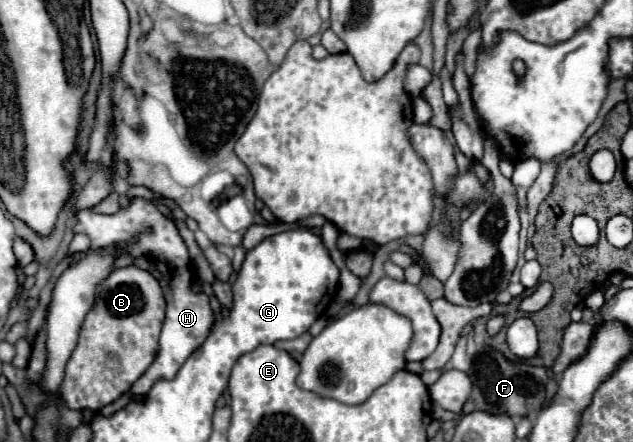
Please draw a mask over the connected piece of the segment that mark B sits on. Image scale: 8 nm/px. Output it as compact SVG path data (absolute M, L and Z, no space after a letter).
M133 265L111 271L107 279L97 285L95 303L81 325L79 341L65 365L65 379L57 397L69 409L99 411L101 407L113 403L153 363L159 349L163 319L163 291L149 271Z

